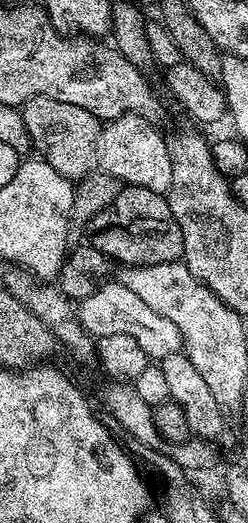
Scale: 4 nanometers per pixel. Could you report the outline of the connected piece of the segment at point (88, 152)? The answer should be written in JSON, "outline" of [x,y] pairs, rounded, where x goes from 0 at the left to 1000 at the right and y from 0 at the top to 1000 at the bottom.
{"outline":[[[141,187],[97,197],[89,208],[141,285],[165,287],[173,308],[206,314],[258,340],[351,340],[403,317],[411,233],[347,214],[347,207],[315,207],[315,199],[250,199],[250,191]]]}

